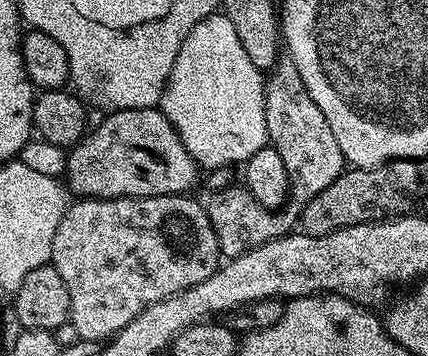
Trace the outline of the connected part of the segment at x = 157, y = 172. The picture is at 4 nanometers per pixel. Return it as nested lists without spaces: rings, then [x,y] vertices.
[[[138,108],[137,110],[122,110],[116,113],[109,113],[107,116],[102,117],[100,123],[93,125],[88,133],[71,147],[70,153],[66,158],[66,182],[73,191],[77,190],[77,195],[87,196],[89,198],[153,198],[154,196],[166,196],[167,194],[182,194],[187,195],[188,190],[196,182],[196,173],[198,167],[195,160],[190,156],[190,152],[186,152],[186,148],[182,144],[182,140],[178,136],[178,132],[170,124],[170,120],[166,120],[166,116],[159,108]]]

